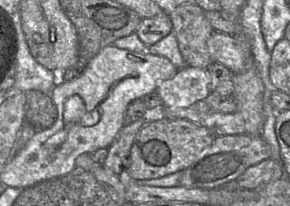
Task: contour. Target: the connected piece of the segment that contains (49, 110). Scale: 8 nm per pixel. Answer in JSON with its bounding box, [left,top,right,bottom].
[25,90,57,131]

